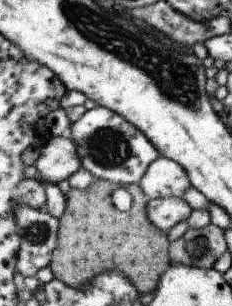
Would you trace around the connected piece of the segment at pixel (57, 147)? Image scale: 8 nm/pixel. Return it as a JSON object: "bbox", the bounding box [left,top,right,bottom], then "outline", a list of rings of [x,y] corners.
{"bbox":[36,136,83,184],"outline":[[[56,136],[40,150],[36,166],[44,184],[62,183],[83,168],[78,141],[74,141],[73,136]]]}

